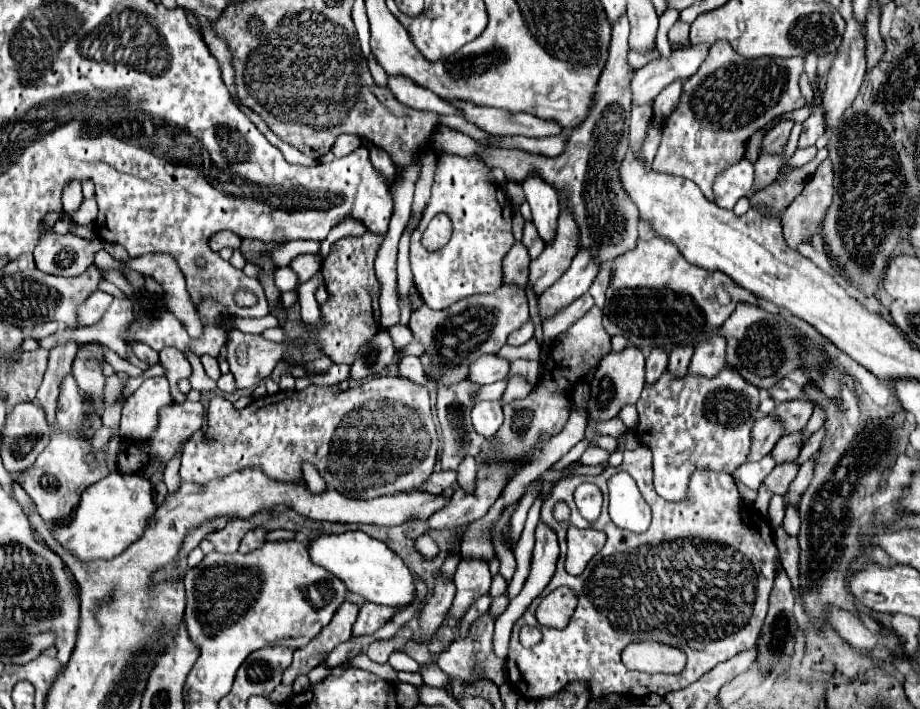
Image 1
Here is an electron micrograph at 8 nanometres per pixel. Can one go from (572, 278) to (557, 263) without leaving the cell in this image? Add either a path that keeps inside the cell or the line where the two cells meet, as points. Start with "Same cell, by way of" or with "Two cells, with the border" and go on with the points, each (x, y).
Two cells, with the border (539, 296), (567, 271), (580, 249)

